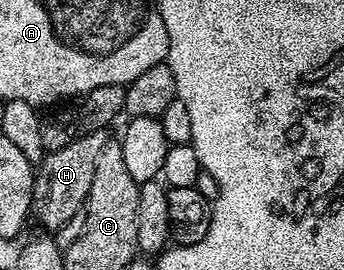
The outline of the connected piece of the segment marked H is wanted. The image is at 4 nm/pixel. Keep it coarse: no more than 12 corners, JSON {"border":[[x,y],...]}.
{"border":[[88,133],[39,161],[34,216],[56,233],[82,211],[98,154]]}

